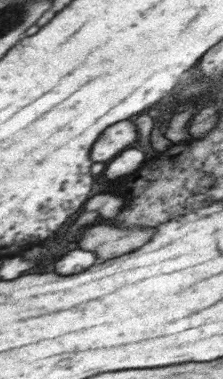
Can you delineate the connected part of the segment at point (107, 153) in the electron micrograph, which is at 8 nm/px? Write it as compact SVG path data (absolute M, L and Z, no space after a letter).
M132 120L122 121L122 124L110 128L110 132L106 132L106 136L102 136L102 140L96 144L94 160L109 164L128 150L134 142L138 142L138 138L140 138L138 126Z

